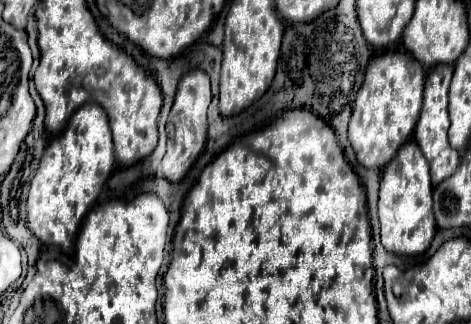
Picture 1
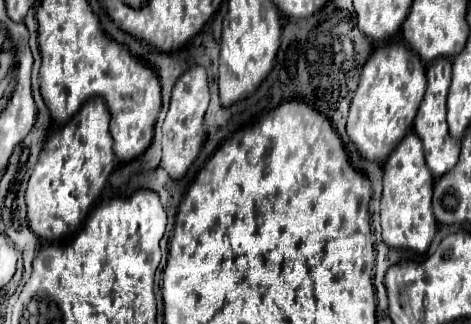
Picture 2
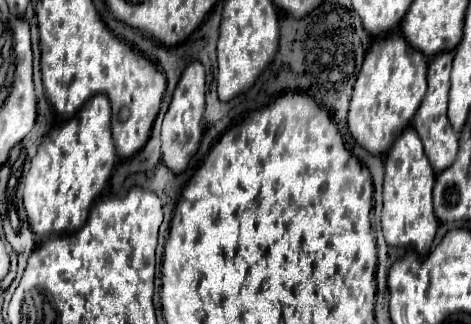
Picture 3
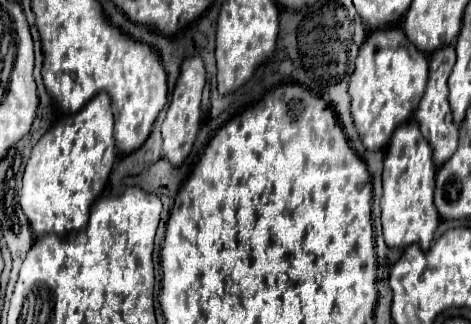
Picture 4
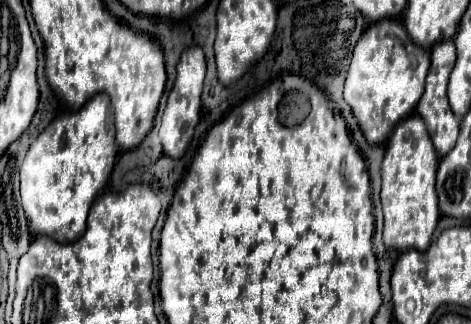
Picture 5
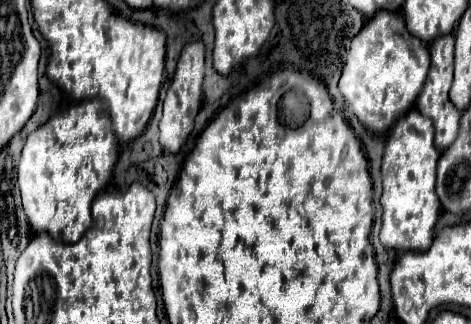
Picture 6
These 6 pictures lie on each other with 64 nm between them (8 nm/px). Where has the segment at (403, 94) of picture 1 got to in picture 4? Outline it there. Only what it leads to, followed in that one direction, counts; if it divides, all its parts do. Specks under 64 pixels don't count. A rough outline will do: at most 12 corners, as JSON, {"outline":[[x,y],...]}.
{"outline":[[398,28],[370,32],[350,80],[368,150],[412,118],[428,58]]}

